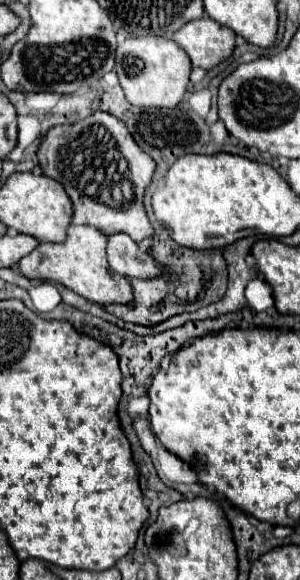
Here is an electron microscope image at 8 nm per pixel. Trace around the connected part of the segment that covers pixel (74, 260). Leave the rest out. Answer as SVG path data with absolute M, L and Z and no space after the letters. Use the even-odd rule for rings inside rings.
M65 240L63 244L39 244L37 250L33 250L29 256L25 256L19 262L21 274L27 278L37 278L37 280L49 280L49 282L59 282L67 286L69 290L77 292L79 296L107 306L107 304L129 304L133 300L133 288L131 282L117 274L111 272L109 266L105 264L105 256L101 250L91 250L85 246L85 240Z

